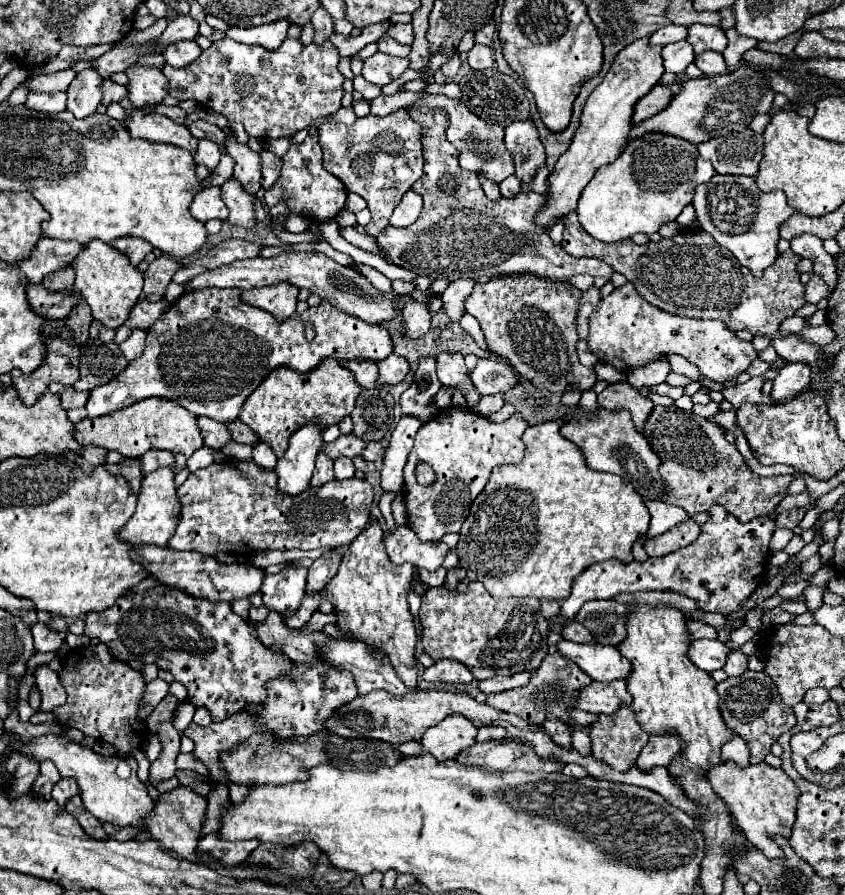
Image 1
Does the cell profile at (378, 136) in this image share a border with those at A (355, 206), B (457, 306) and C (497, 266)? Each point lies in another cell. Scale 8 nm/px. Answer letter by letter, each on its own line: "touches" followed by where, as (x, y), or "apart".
A: touches (361, 197)
B: apart
C: touches (421, 147)

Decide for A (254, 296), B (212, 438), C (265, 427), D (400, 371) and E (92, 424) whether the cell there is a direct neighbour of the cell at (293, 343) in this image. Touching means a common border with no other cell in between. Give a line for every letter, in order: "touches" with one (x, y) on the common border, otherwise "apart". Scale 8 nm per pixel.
A: touches (263, 309)
B: touches (212, 419)
C: touches (287, 367)
D: touches (384, 357)
E: touches (144, 399)

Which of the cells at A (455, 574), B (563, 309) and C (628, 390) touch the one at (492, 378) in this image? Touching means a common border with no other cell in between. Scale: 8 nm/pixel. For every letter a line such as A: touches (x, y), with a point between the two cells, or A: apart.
A: apart
B: touches (509, 365)
C: apart

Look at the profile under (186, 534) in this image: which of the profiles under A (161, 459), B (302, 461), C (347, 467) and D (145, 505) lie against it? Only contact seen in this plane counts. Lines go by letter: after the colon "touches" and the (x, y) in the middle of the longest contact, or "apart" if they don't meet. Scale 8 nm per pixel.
A: apart
B: touches (285, 492)
C: touches (344, 479)
D: touches (179, 516)

